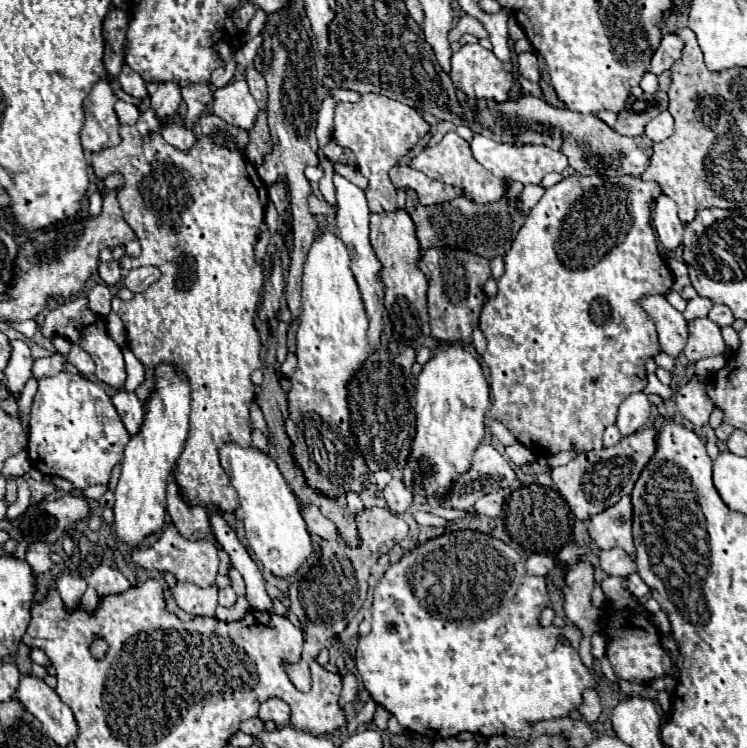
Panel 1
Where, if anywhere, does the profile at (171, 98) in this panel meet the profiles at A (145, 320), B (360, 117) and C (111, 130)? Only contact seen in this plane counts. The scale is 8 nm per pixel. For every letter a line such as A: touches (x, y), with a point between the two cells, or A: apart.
A: touches (153, 115)
B: apart
C: apart

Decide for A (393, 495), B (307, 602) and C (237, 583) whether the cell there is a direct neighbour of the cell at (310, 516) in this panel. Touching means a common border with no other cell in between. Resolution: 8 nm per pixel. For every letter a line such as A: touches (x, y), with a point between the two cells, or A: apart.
A: apart
B: touches (331, 539)
C: apart

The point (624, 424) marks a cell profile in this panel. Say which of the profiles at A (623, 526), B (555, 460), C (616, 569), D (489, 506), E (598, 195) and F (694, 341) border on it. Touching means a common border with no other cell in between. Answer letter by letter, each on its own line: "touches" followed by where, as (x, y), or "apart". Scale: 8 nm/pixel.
A: apart
B: apart
C: apart
D: apart
E: touches (622, 402)
F: apart

